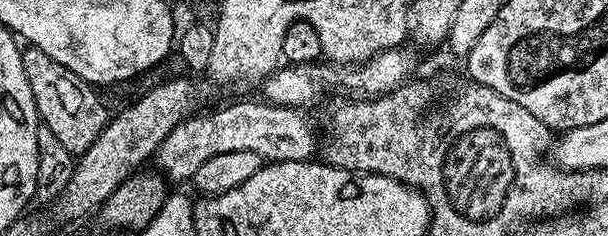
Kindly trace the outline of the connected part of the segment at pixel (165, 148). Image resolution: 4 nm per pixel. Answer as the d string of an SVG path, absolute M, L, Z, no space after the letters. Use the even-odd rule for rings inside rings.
M237 100L226 108L217 108L214 112L207 113L206 116L200 116L200 114L190 116L188 120L175 126L175 130L171 130L167 138L163 138L155 157L155 164L158 164L156 167L170 181L187 180L189 182L194 179L196 171L208 159L215 158L219 154L231 154L232 151L254 151L255 154L261 156L262 161L276 162L278 160L307 160L318 151L319 136L317 140L308 118L304 116L306 114L304 111L258 100Z

